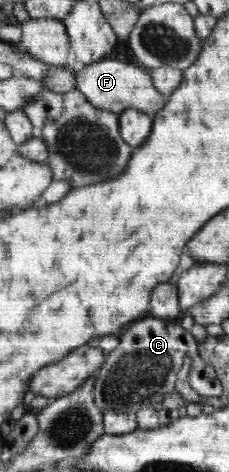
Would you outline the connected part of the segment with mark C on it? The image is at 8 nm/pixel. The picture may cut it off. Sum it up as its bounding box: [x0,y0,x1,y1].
[92,315,200,414]

